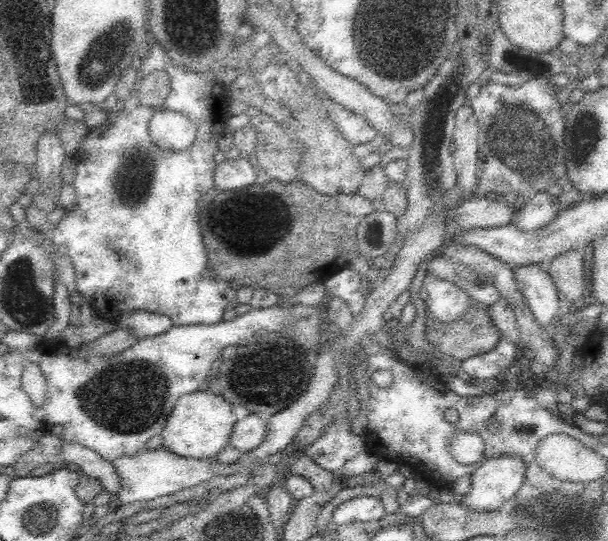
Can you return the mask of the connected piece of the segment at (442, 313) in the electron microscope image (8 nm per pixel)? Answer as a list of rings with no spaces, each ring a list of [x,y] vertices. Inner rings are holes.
[[[426,272],[422,287],[428,291],[425,300],[427,315],[436,322],[453,322],[472,305],[472,300],[466,291],[462,291],[454,283],[434,276],[432,272]]]

